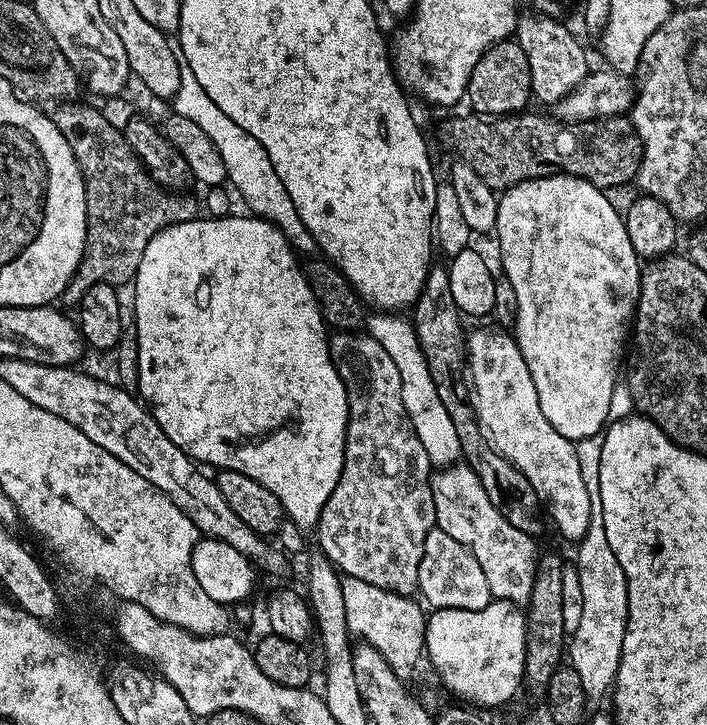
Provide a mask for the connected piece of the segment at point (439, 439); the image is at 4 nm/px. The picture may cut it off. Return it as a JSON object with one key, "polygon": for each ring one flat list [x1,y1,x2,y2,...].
{"polygon":[[388,310,373,311,366,320,367,335,373,336,378,346,390,354,394,366,398,366,398,378,402,380,402,402,416,436,426,448,429,462,433,466,451,466,461,459,458,433,454,430,450,414,446,414,446,406,442,406,442,398,438,398,438,390,434,390,434,378,430,378,430,370,426,366,422,346,418,346,418,336,412,329,412,321,405,317,403,320,400,316,403,315]]}

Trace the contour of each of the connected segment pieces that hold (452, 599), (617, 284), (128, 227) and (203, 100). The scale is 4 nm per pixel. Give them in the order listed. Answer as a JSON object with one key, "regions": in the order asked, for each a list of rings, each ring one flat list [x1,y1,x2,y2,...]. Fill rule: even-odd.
{"regions":[[[438,527,432,528,426,535,422,560,418,565,417,586,419,595,424,595,423,603,432,604,433,609,482,610,482,606,493,600,486,574,482,574,482,566,478,566,478,558,474,558,462,542,450,538,450,534]],[[567,174,555,176,539,176,526,182,518,182,512,188,503,189,499,193,498,222,494,239,500,243,500,264,504,267,503,279,514,286,516,299,516,322,514,335,516,345,526,358,526,366,530,370,530,378,534,378,534,390,538,390,538,406,542,406,542,414,558,434,570,441,588,440,591,436,599,436,609,423,610,398,614,394,620,372,620,355,624,352,624,343,630,340,630,321,636,315,636,303,640,301,640,277,642,260,637,256,634,246,630,246,630,234,626,234,623,215,608,201,609,193,602,188,595,188,588,180]],[[60,102,50,112,54,126,58,126,78,162,86,194,84,257,62,297,63,303,72,306,79,305,82,294,95,284,121,286,127,280,135,281,150,238,164,228,197,219,202,212,194,197,160,188,134,150,130,150,123,131,117,125,115,128,98,109,80,103]],[[184,70,180,80,181,85,178,86,174,97,175,115,190,118,190,122,195,122,206,133,206,138,214,142,218,154,222,156,222,162,226,164,227,183,234,189,235,195,237,197,240,195,252,207,249,209,255,215,268,220,278,230,282,230,282,234,297,253,315,253,316,239,312,237,310,230,306,230,306,226,302,226,302,218,298,218,298,210,294,210,294,202,290,202,290,194,286,194,286,186,282,186,282,178,274,174,274,166,266,150,258,142,258,138,250,138,250,134,246,134,246,130,238,126,238,122,230,122,230,118,218,106,214,106,214,102,210,102,206,90,202,90,198,78,194,78,191,72]]]}

